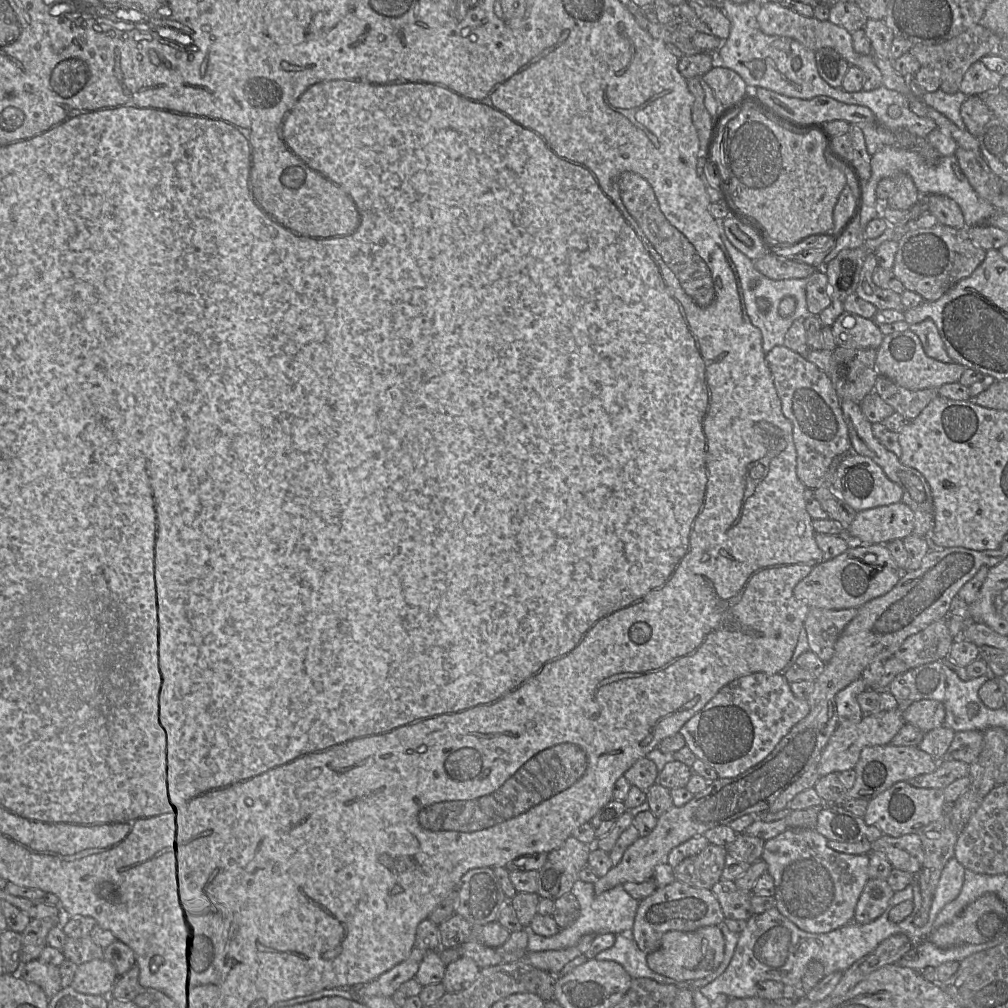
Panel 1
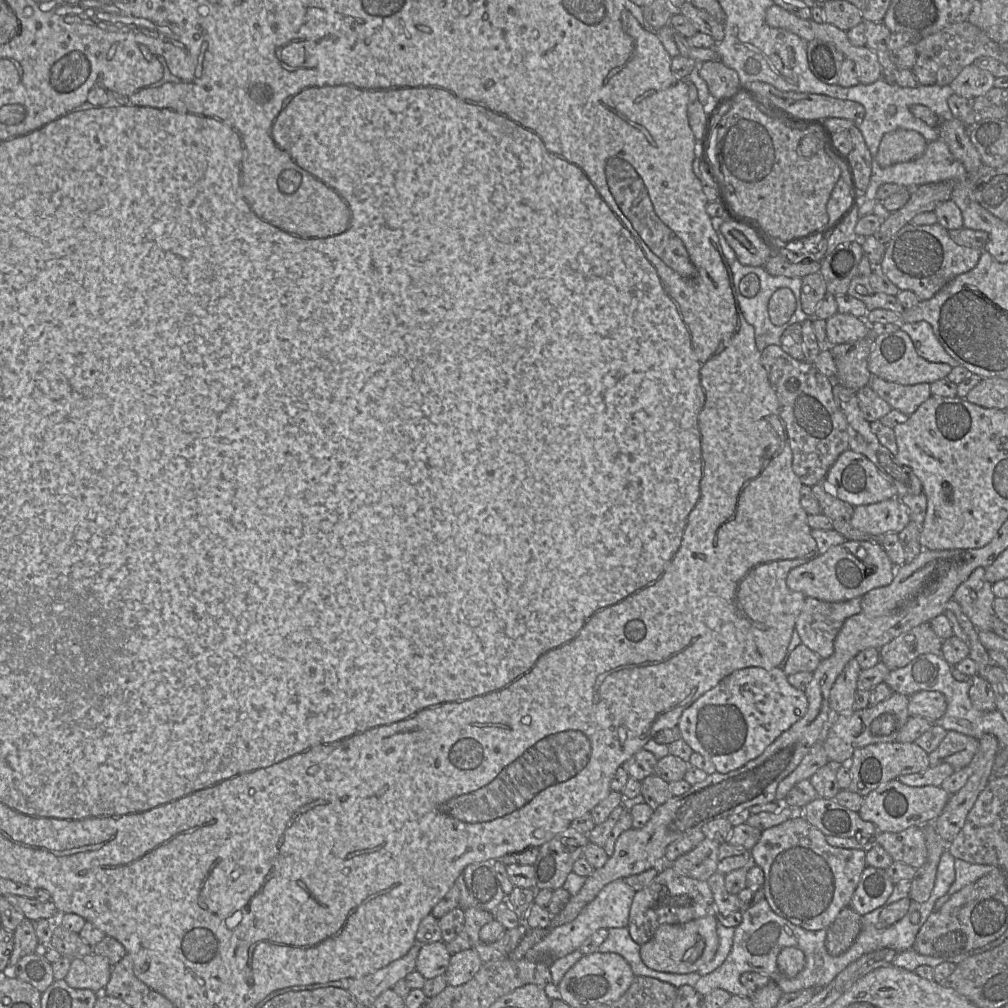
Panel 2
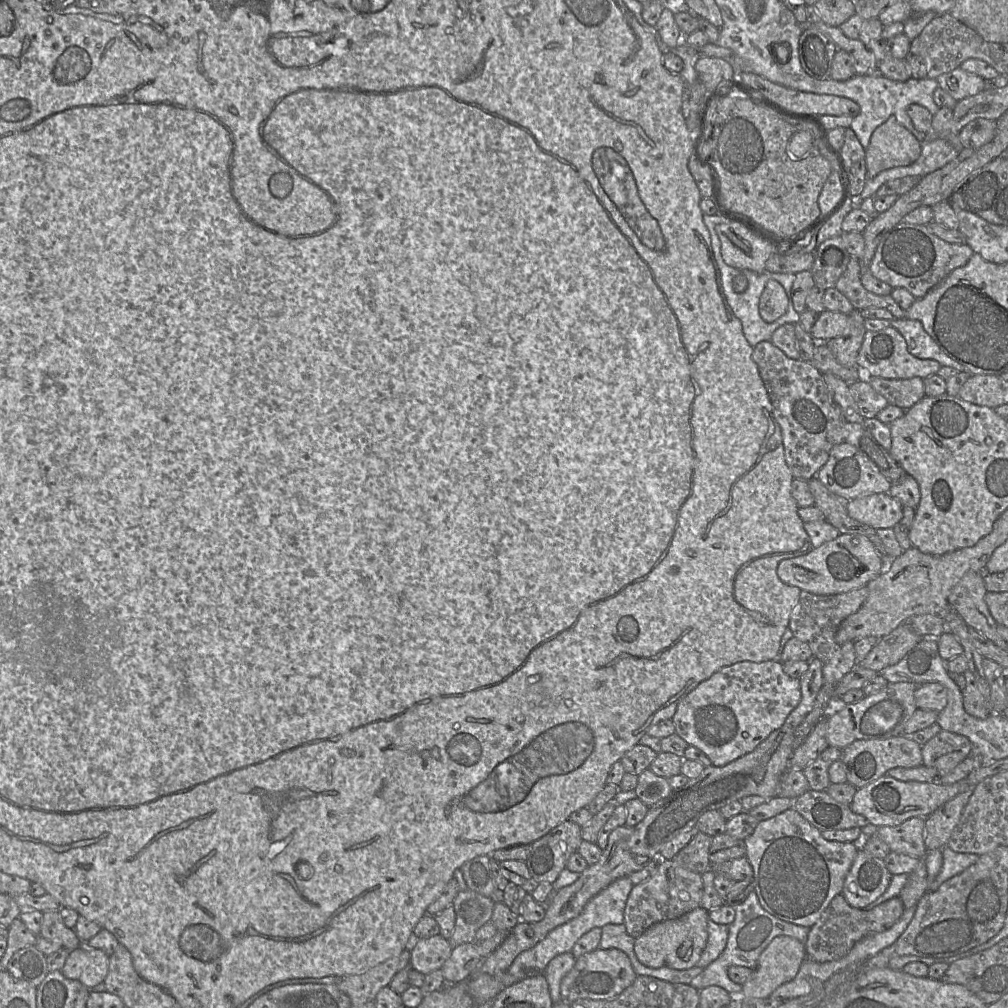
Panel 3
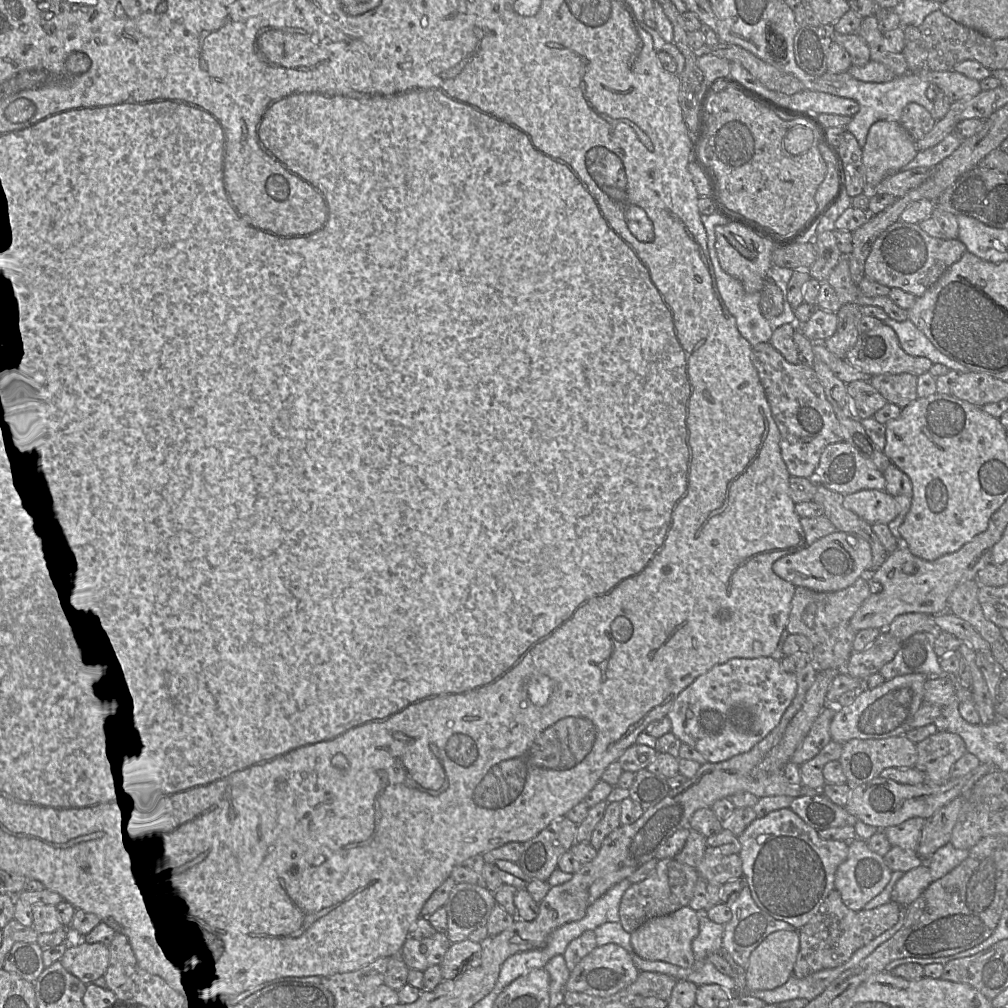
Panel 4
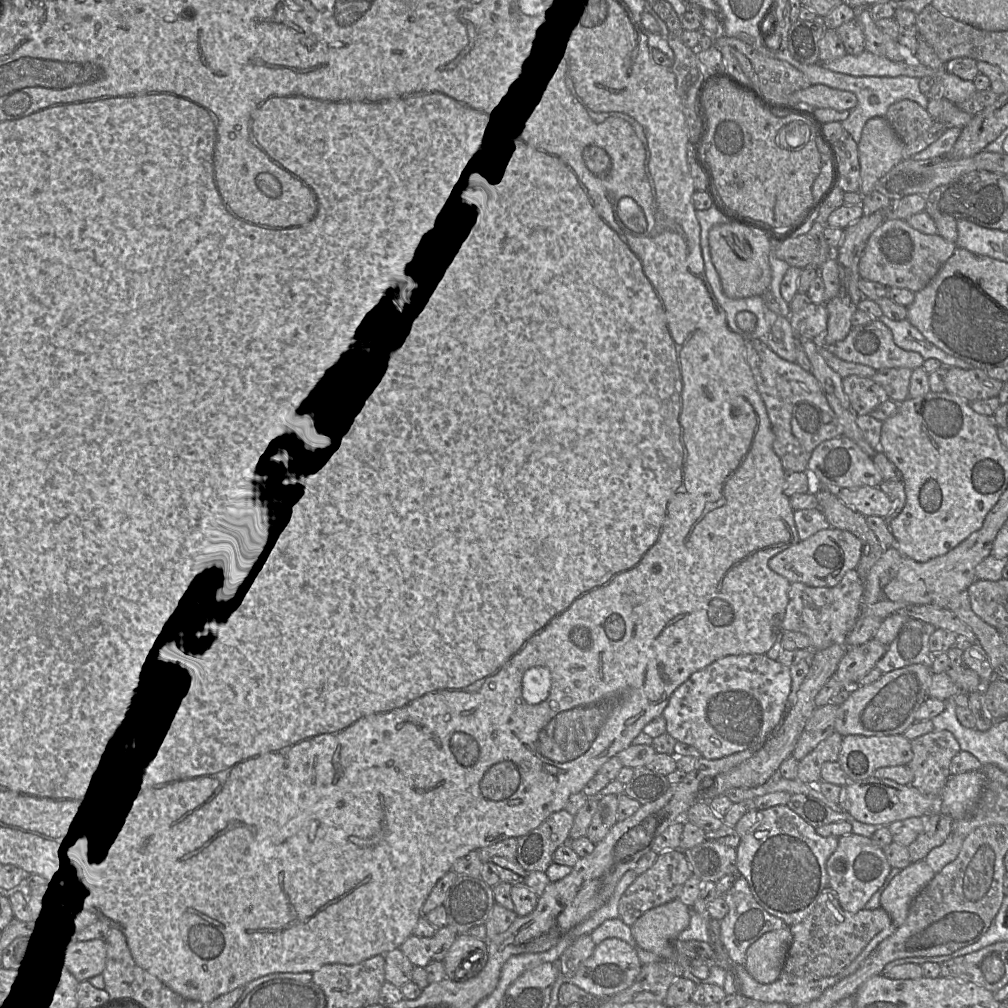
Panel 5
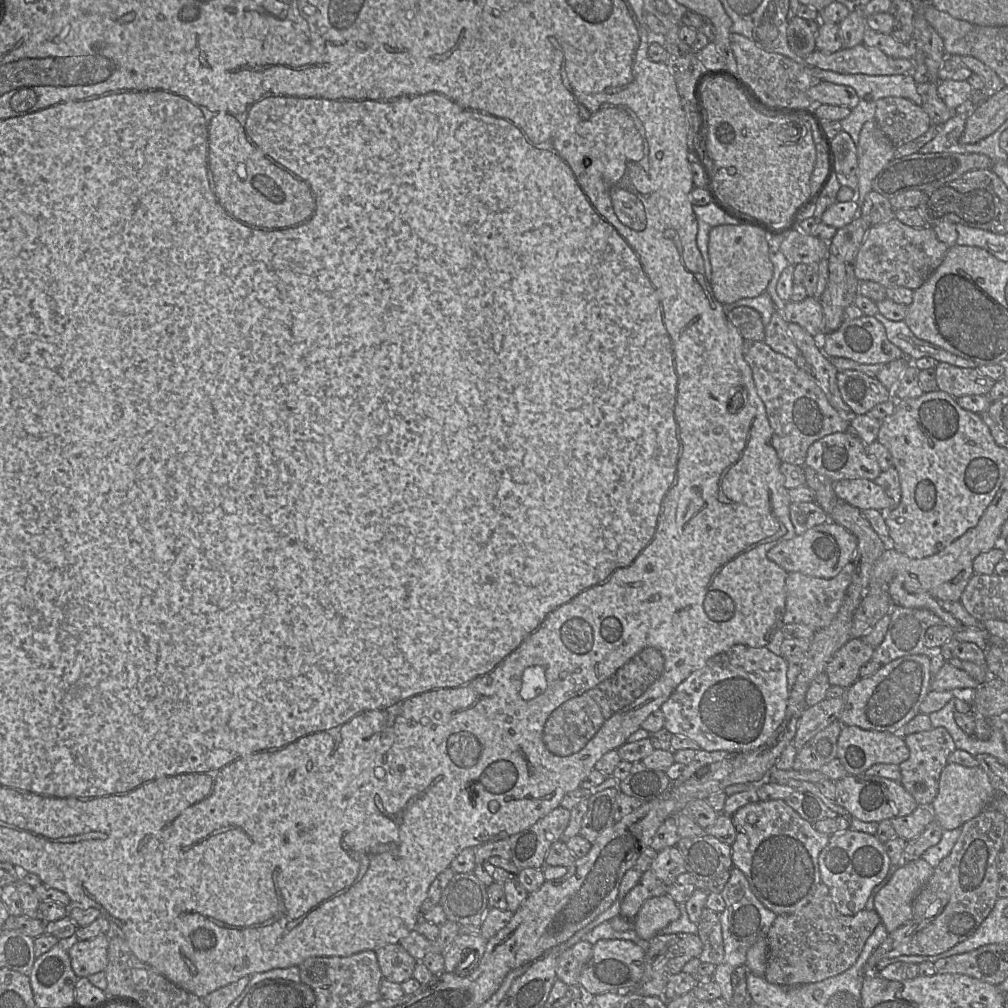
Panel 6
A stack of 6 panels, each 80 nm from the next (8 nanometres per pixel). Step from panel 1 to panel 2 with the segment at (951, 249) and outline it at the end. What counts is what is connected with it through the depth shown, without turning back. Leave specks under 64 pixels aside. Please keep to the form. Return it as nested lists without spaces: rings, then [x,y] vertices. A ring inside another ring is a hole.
[[[938,223],[923,226],[907,224],[886,244],[884,257],[880,267],[876,269],[879,269],[900,290],[910,290],[916,294],[920,301],[924,301],[932,298],[956,276],[973,269],[981,254],[982,250],[955,243],[949,236],[949,231]]]

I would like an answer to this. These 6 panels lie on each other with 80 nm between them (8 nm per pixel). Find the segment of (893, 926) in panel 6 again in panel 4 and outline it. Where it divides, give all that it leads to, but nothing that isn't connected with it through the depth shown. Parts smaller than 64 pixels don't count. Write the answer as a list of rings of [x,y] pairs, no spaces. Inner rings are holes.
[[[924,864],[904,873],[895,884],[891,901],[894,901],[902,908],[912,904],[932,883],[930,868]]]

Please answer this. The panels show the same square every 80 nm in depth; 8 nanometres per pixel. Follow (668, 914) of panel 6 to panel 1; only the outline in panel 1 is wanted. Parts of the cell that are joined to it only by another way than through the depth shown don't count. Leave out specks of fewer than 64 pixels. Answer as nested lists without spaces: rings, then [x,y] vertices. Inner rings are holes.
[[[706,926],[695,931],[668,931],[660,947],[647,954],[649,968],[677,981],[693,981],[708,976],[724,959],[725,939],[718,926]]]

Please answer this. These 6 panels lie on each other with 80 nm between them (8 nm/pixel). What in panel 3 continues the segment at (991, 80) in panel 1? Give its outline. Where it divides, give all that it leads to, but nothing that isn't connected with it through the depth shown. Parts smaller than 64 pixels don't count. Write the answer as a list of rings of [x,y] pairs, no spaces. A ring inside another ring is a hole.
[[[958,67],[936,78],[939,88],[957,101],[982,92],[985,79]]]

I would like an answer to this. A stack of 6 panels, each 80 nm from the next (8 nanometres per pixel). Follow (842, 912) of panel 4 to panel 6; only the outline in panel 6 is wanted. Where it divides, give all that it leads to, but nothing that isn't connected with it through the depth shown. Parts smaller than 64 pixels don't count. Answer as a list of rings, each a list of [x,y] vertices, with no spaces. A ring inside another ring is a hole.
[[[820,883],[813,898],[801,910],[777,915],[766,935],[768,956],[764,978],[772,984],[799,985],[841,974],[856,962],[867,939],[880,923],[881,918],[874,909],[863,909],[851,916],[841,914],[827,886]]]

